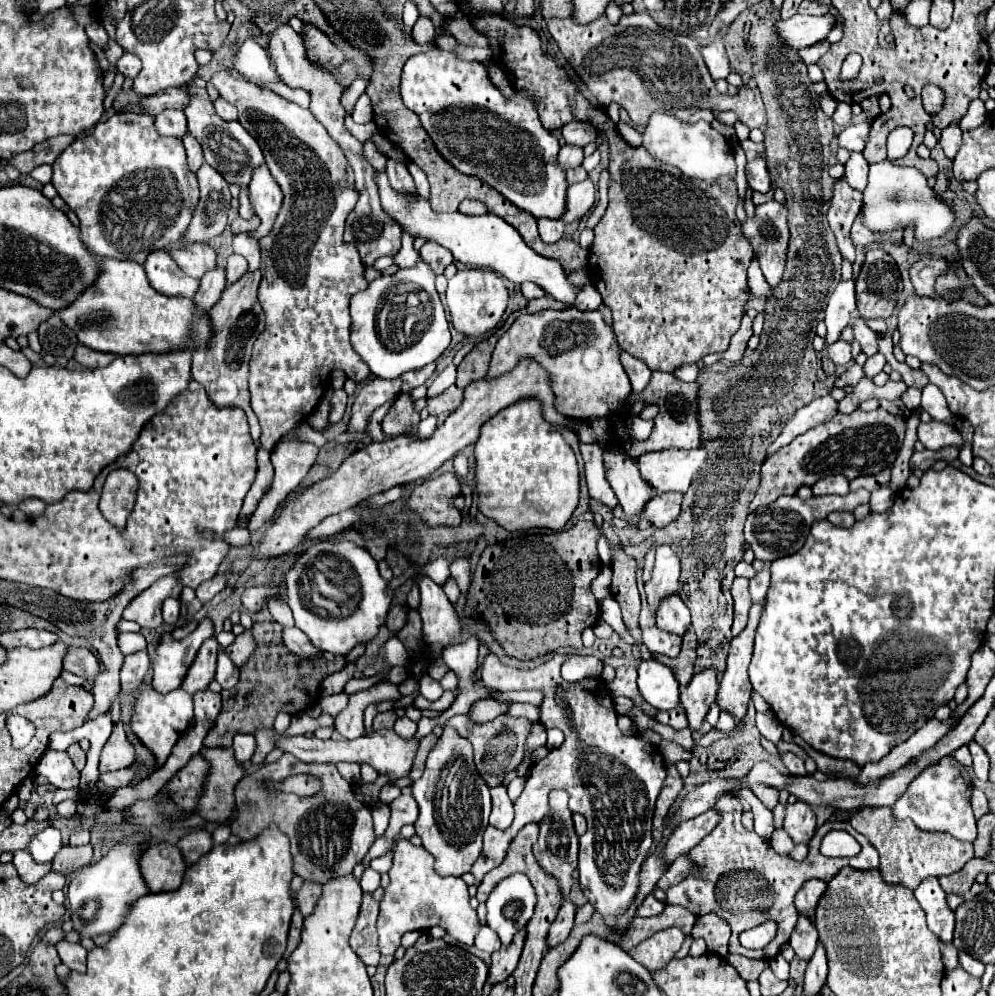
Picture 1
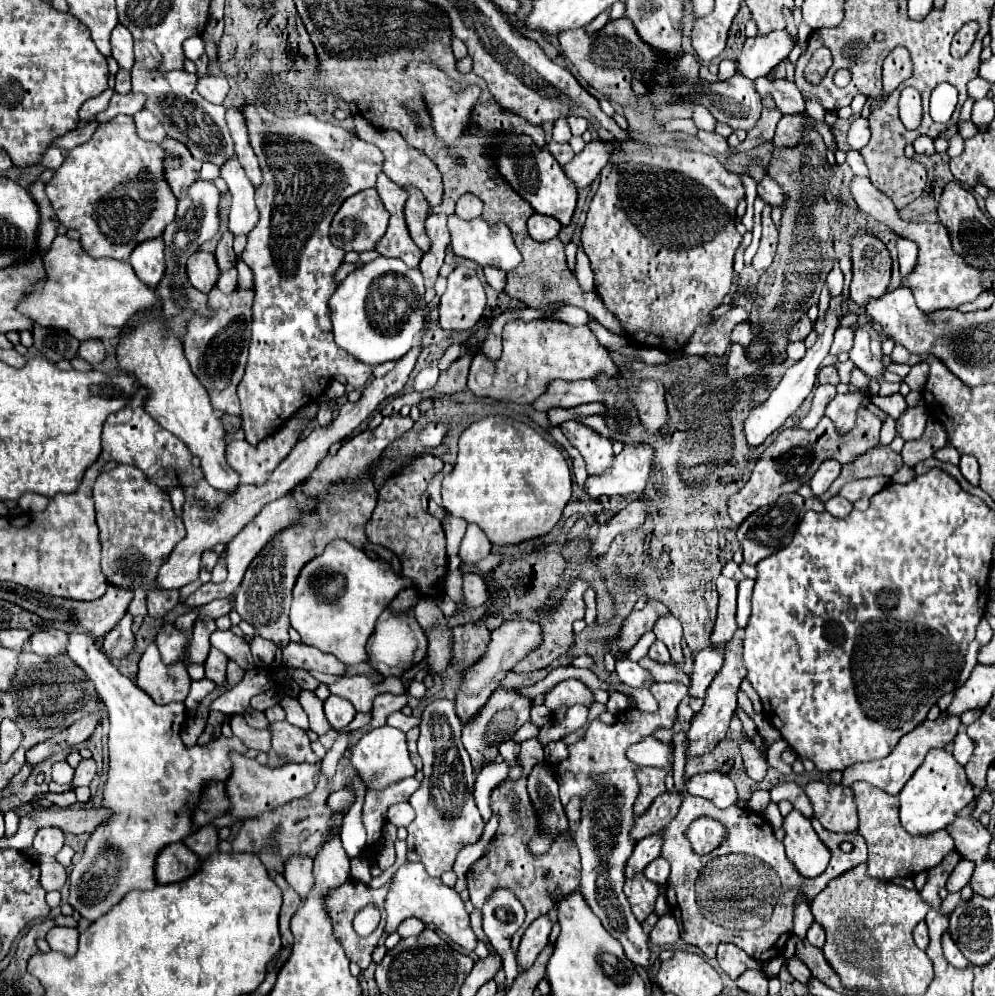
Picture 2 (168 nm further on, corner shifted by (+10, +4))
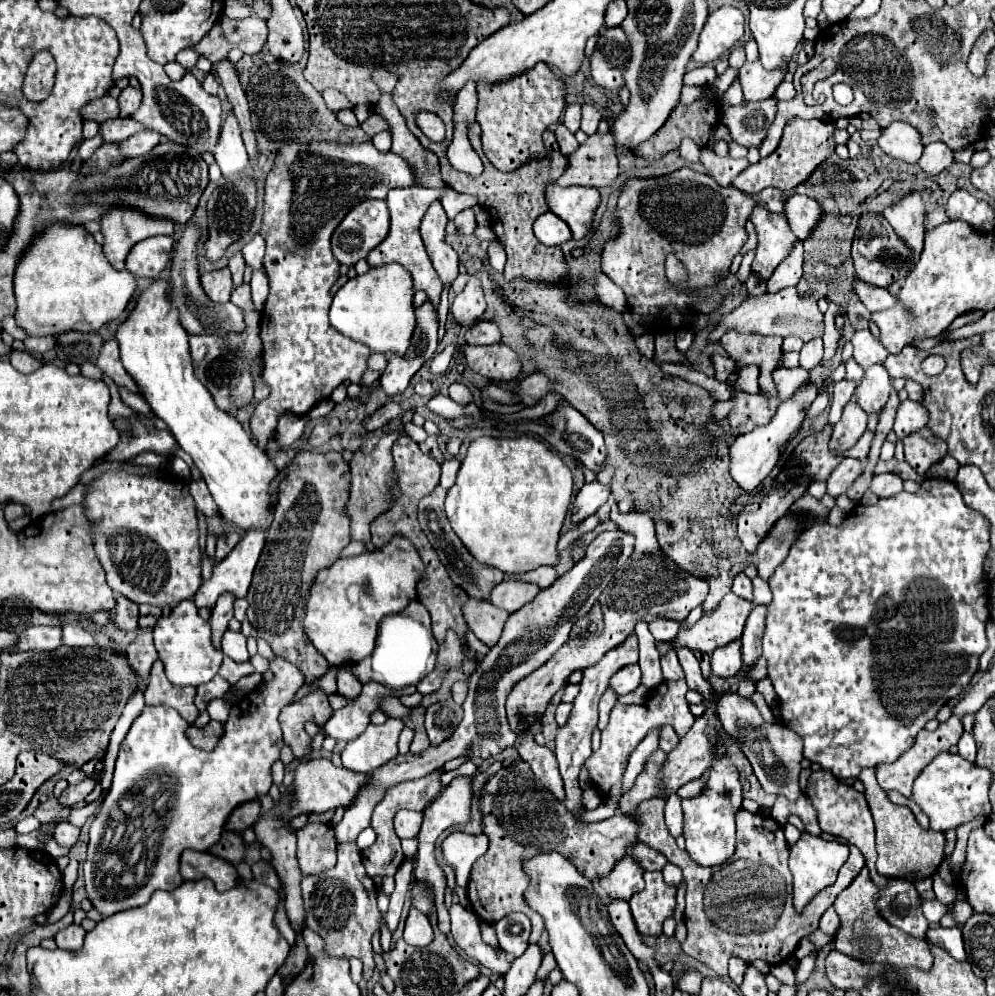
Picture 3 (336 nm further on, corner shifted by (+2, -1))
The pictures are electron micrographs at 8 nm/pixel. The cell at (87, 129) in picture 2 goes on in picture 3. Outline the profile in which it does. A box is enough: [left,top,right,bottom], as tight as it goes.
[100,117,144,143]

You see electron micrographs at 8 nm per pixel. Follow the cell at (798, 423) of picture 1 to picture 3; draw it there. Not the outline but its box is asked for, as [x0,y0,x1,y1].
[828,381,856,425]

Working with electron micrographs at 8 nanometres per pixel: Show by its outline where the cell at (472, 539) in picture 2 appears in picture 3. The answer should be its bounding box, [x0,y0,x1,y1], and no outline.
[513,566,558,588]

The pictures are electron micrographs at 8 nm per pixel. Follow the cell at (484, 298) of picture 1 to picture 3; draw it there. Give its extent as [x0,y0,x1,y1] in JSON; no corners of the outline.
[450,277,486,327]

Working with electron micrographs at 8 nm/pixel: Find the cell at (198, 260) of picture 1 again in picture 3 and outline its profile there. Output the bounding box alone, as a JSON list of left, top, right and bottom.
[200,269,232,303]

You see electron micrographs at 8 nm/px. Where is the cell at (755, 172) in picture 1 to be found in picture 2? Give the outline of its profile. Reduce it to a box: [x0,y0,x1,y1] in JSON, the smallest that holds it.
[758,176,786,208]

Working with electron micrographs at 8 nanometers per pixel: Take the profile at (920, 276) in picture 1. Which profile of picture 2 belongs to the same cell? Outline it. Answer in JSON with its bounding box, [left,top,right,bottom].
[896,238,918,278]

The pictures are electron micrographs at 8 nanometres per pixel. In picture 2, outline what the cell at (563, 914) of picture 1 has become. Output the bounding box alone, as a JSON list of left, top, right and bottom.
[516,916,552,972]

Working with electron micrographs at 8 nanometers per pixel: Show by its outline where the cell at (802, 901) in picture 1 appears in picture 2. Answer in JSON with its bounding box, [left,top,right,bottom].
[794,900,812,940]

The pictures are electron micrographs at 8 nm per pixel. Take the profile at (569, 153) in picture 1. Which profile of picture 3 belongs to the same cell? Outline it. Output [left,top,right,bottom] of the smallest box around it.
[564,103,580,133]

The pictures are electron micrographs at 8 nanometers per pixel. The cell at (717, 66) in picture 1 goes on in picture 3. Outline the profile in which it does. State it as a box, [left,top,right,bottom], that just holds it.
[692,5,744,63]

